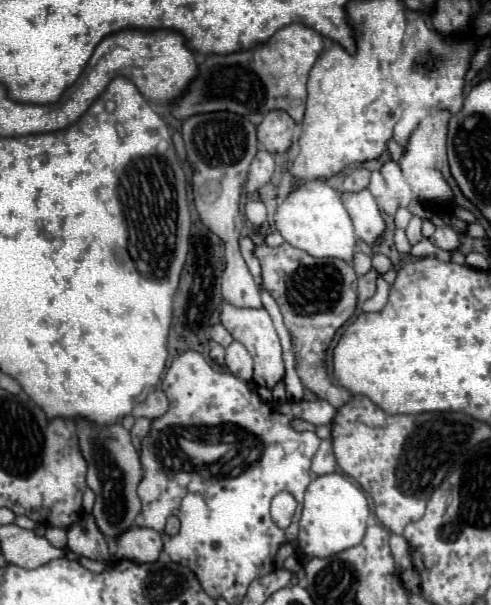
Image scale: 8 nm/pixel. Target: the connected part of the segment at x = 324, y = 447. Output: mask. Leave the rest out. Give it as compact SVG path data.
M324 440L320 444L320 450L314 454L312 458L312 466L310 472L314 476L324 476L324 474L332 474L336 472L336 460L334 460L334 452L332 452L332 444L330 440Z

